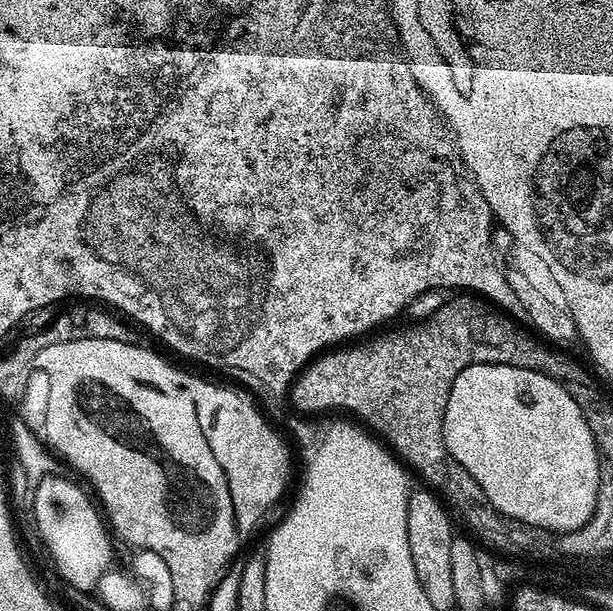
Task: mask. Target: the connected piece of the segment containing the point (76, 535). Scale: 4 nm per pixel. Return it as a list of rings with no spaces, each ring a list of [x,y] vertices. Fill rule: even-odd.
[[[62,477],[43,479],[34,487],[36,495],[32,498],[32,514],[36,517],[36,530],[40,533],[45,548],[52,553],[57,572],[68,581],[67,585],[80,591],[92,592],[97,589],[102,576],[113,569],[113,539],[89,491],[79,481],[71,482],[70,479]]]

